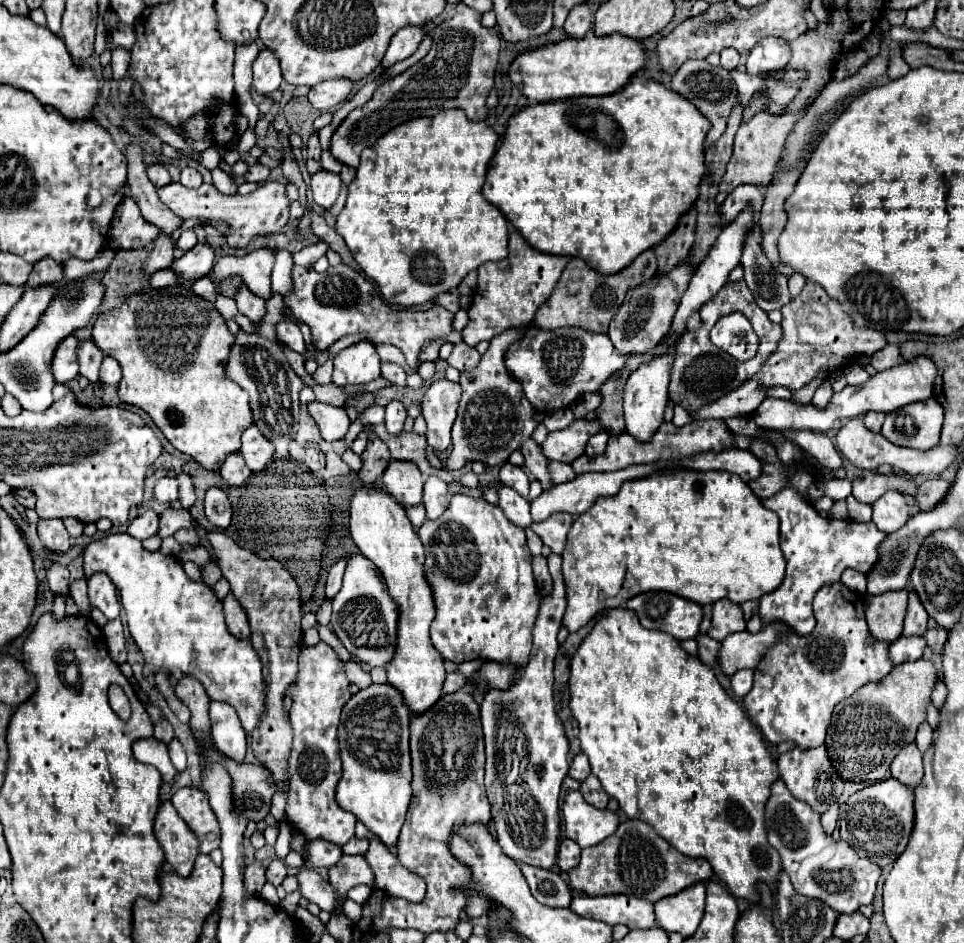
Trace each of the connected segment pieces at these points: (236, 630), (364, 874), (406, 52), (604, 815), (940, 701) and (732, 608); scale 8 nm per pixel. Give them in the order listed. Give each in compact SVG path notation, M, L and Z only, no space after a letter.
M228 592L228 596L224 598L224 614L226 614L226 626L236 638L250 638L250 624L246 612L232 592Z
M344 856L330 868L330 884L342 898L346 898L346 892L352 886L366 884L374 888L374 872L364 856Z
M408 26L406 30L398 30L398 34L394 34L394 38L390 40L390 46L382 58L382 66L390 68L396 62L412 56L418 50L422 38L424 38L424 30L418 26L412 26L412 28Z
M568 792L564 806L564 834L574 840L580 848L594 846L614 834L620 824L620 818L612 810L600 810L588 804L580 792Z
M938 680L938 682L936 682L936 688L934 688L934 692L932 692L932 704L934 704L938 710L942 710L944 702L946 702L946 686L942 684L942 680Z
M718 600L712 606L712 626L708 630L708 636L714 640L722 640L728 634L746 630L746 620L742 614L742 608L730 600Z

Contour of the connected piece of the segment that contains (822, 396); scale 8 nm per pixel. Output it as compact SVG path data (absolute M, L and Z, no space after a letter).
M822 384L822 386L818 386L818 390L814 392L814 398L812 398L812 402L814 402L814 406L818 408L826 408L826 404L830 402L830 398L832 398L832 386L830 384Z

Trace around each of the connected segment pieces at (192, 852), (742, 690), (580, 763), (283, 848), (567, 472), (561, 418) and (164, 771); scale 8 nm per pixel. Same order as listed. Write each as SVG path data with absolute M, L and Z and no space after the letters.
M170 802L160 804L156 822L156 838L166 852L166 860L174 866L180 876L188 876L194 868L194 860L200 852L200 842L188 824L178 816Z
M742 668L742 670L738 670L730 680L732 680L732 690L734 690L734 694L736 696L744 696L744 694L748 694L750 692L750 688L752 688L752 670L750 668Z
M580 752L580 754L572 760L572 766L570 766L568 776L572 776L572 778L574 778L574 780L578 780L578 782L584 782L588 774L590 774L588 758L586 758L586 754L582 754L582 752Z
M286 820L278 822L277 826L279 828L279 835L275 842L274 849L281 859L285 859L290 852L290 840L292 838L291 828Z
M550 462L548 470L550 470L550 476L552 476L554 484L570 482L570 480L574 480L574 478L576 478L576 474L574 474L572 466L570 466L570 464L566 464L566 462Z
M562 408L562 410L556 410L556 412L550 412L544 416L544 426L552 432L552 430L560 430L560 428L566 428L574 422L574 414L570 408Z
M156 738L138 740L138 742L134 744L134 758L136 758L138 762L156 766L158 772L160 772L160 776L162 776L162 782L172 782L174 776L176 776L176 768L174 768L172 762L170 762L166 744L158 742Z

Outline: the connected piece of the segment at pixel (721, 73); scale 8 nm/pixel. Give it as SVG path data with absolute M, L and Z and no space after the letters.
M690 60L690 62L684 62L680 70L672 76L672 90L684 96L686 100L690 100L712 122L712 130L706 136L706 144L708 146L714 144L724 134L730 112L736 106L736 98L738 98L738 90L736 90L734 80L730 78L730 72L720 66L716 68L708 64L706 60Z

